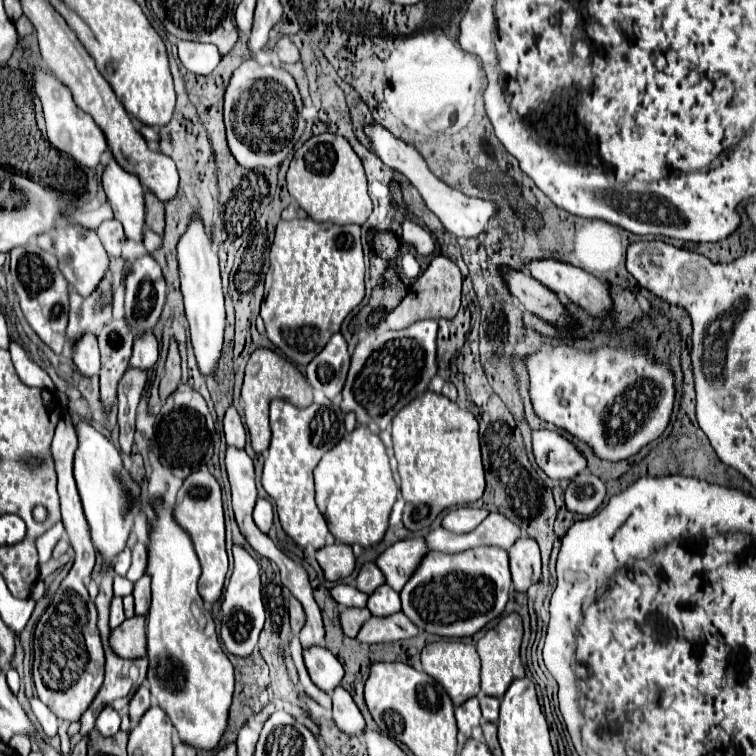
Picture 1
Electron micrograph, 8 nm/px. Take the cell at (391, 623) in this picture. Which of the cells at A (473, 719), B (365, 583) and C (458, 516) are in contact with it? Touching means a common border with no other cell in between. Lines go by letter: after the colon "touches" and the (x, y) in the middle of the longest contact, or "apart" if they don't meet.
A: apart
B: apart
C: apart

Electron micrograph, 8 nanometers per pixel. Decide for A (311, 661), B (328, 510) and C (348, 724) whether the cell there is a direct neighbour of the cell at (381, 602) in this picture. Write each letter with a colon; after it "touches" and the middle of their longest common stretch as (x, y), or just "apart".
A: apart
B: apart
C: apart

